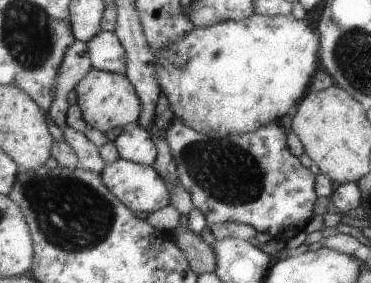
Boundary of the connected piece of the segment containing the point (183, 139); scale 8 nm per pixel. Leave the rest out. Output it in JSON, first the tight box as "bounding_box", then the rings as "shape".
{"bounding_box":[164,117,318,242],"shape":[[[180,117],[172,121],[164,137],[178,166],[178,178],[208,224],[236,221],[252,225],[257,231],[284,242],[291,241],[306,230],[306,226],[314,218],[314,204],[318,198],[315,187],[317,176],[300,162],[300,157],[290,152],[288,133],[284,132],[280,119],[268,121],[254,132],[228,135],[224,138],[204,135],[188,126]]]}

